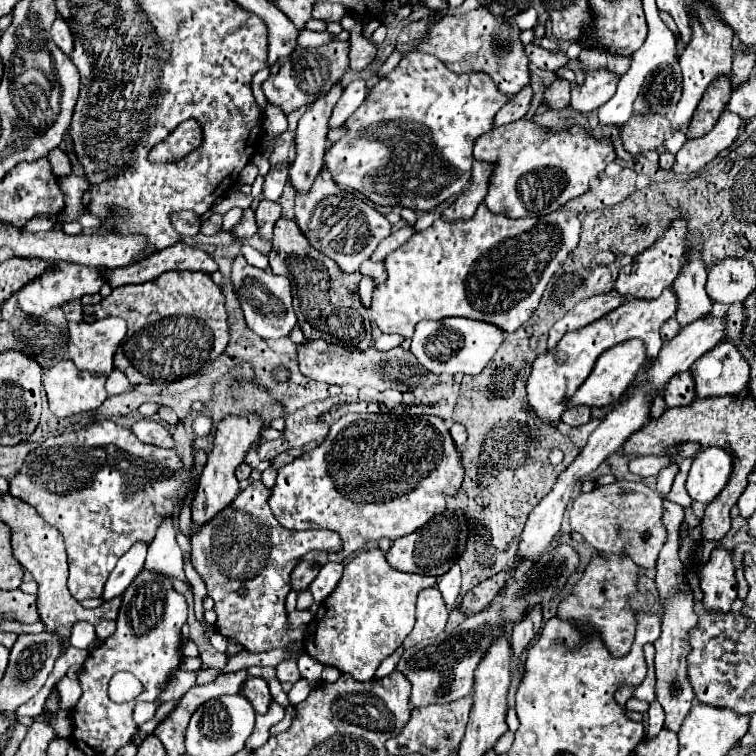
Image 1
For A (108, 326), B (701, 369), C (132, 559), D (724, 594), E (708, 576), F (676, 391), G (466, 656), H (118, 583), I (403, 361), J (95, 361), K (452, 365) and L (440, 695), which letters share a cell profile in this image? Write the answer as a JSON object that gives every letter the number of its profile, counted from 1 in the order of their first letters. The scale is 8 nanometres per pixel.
{"A":1,"B":2,"C":3,"D":4,"E":4,"F":5,"G":6,"H":3,"I":7,"J":1,"K":8,"L":6}

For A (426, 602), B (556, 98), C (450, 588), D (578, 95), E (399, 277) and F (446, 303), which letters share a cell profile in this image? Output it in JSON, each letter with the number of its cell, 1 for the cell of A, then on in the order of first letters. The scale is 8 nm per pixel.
{"A":1,"B":2,"C":3,"D":4,"E":5,"F":5}

